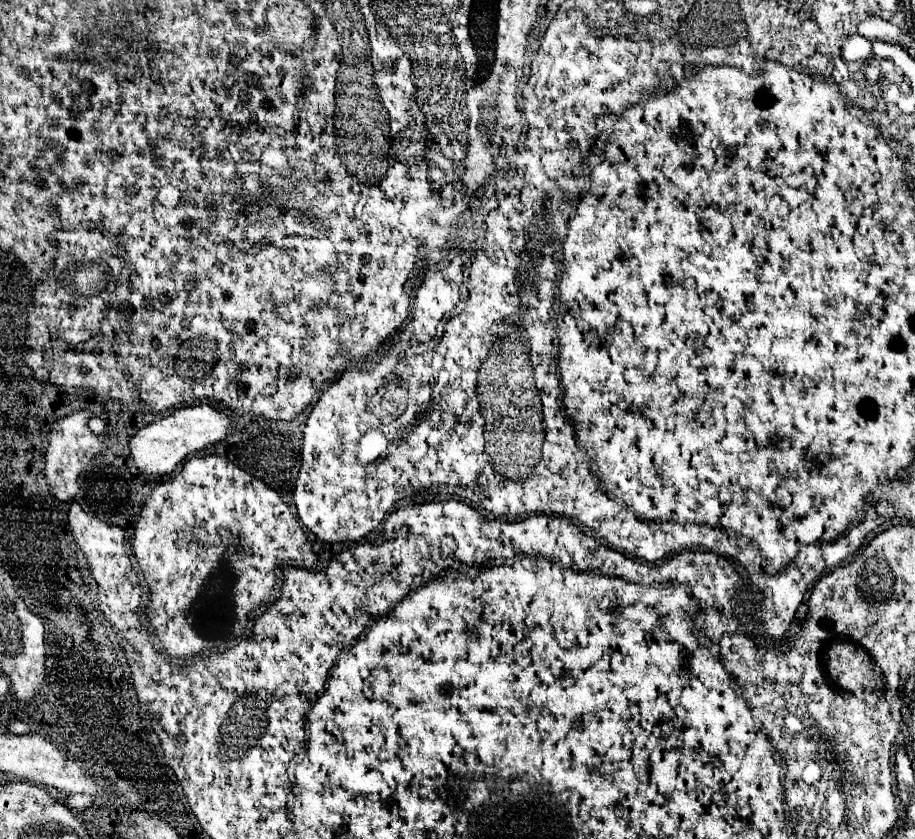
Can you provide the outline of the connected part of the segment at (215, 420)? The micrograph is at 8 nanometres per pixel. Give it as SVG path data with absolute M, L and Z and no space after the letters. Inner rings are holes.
M194 404L188 408L174 410L170 416L138 430L138 434L130 440L130 456L142 472L166 476L172 474L176 470L176 464L180 464L188 454L194 454L224 440L232 430L234 422L222 408L212 404Z

